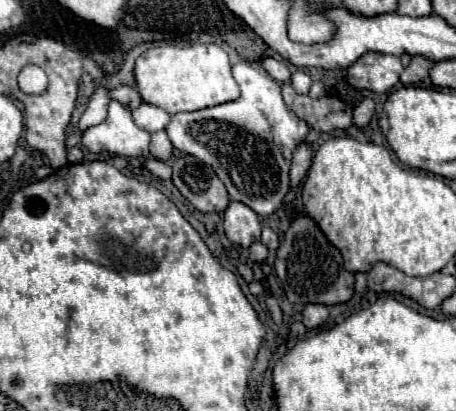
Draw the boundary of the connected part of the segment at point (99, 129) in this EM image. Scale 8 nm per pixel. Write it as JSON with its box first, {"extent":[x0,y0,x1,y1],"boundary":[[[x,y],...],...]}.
{"extent":[81,101,149,157],"boundary":[[[109,101],[109,109],[107,109],[107,119],[99,125],[93,125],[89,129],[83,131],[81,137],[81,147],[91,151],[91,153],[101,153],[101,151],[109,151],[113,155],[125,155],[125,157],[149,157],[149,133],[141,131],[131,117],[131,111],[127,107],[123,107],[119,101]]]}

